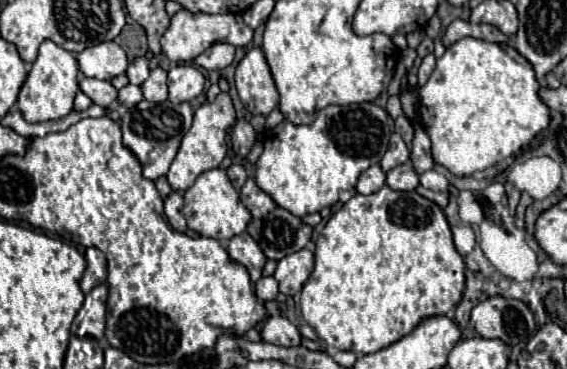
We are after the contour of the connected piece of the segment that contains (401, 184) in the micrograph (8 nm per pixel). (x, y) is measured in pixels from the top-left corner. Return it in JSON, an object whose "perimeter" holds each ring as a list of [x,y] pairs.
{"perimeter":[[[405,162],[385,172],[385,184],[393,190],[415,190],[415,186],[419,186],[419,174],[413,170],[411,162]]]}

